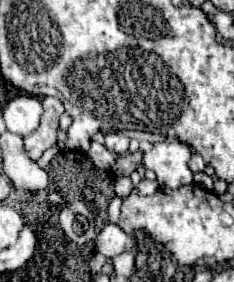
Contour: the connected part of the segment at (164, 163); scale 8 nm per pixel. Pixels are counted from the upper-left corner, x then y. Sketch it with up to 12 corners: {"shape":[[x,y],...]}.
{"shape":[[178,140],[154,144],[144,166],[160,188],[192,182],[190,146]]}

